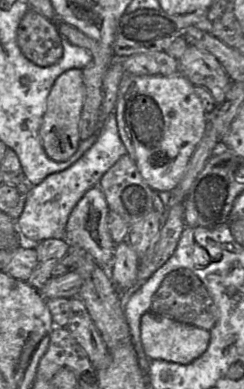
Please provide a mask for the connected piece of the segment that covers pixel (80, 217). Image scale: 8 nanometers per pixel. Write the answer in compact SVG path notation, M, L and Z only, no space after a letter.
M100 186L89 189L72 209L64 231L64 240L71 246L77 246L89 253L98 265L109 273L115 255L116 244L112 240L108 217L110 210L104 191Z

